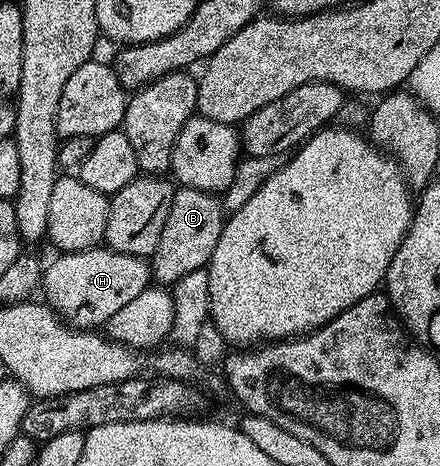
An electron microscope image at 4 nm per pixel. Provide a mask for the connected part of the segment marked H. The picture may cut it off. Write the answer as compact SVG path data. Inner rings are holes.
M108 246L61 252L43 272L44 299L49 307L73 327L86 330L108 325L111 314L123 310L131 298L141 294L150 284L151 264L146 257L123 254Z

